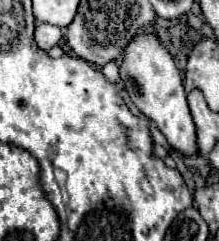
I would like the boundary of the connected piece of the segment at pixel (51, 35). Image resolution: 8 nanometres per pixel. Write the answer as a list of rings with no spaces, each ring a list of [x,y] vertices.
[[[36,23],[36,31],[34,31],[34,41],[40,49],[48,51],[50,47],[58,45],[62,39],[62,29],[48,25],[48,23]]]

